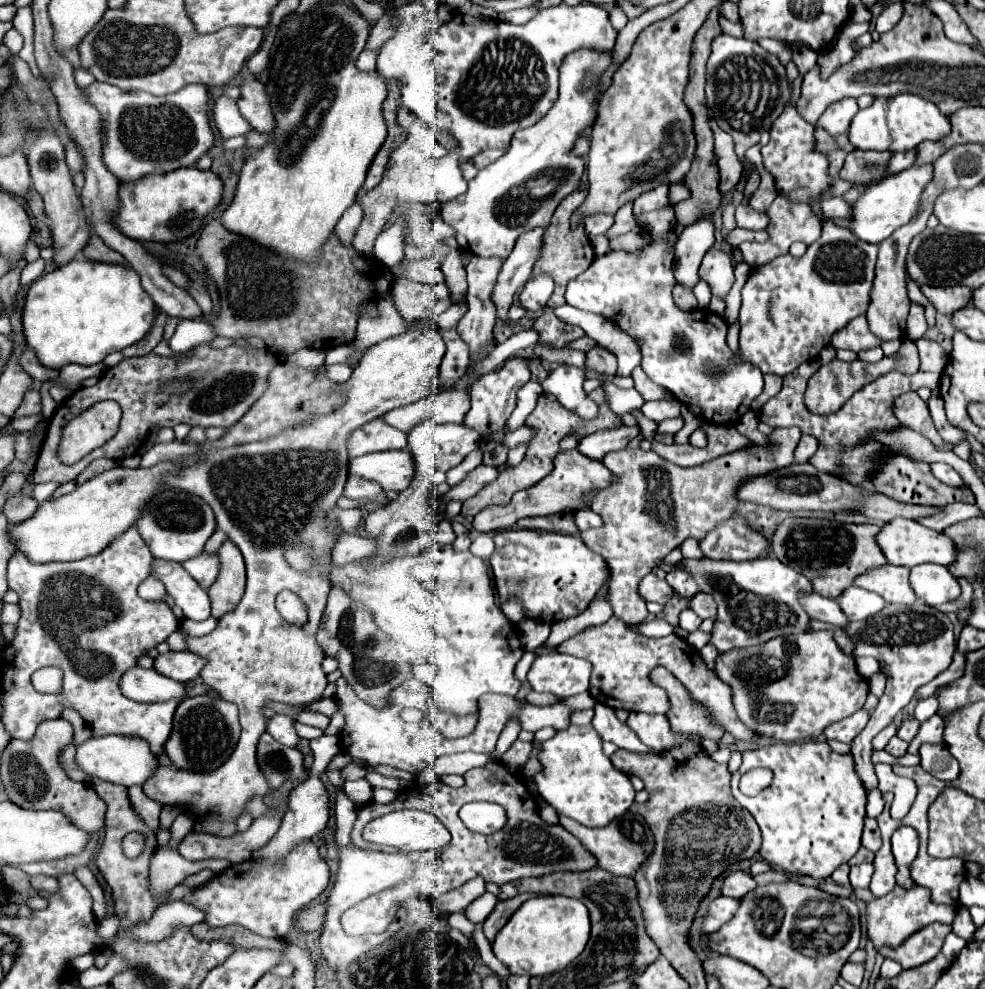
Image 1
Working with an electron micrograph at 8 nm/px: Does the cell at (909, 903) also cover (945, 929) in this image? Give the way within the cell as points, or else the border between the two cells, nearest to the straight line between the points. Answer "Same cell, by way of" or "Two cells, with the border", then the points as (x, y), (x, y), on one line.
Two cells, with the border (879, 951), (885, 947), (899, 948), (916, 932), (919, 932), (922, 928), (927, 928), (934, 922), (952, 925)

